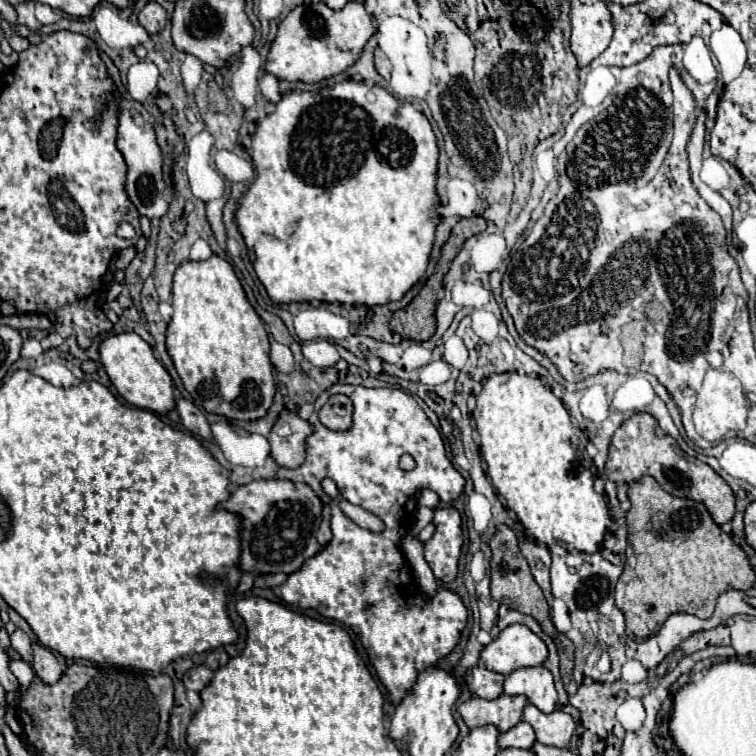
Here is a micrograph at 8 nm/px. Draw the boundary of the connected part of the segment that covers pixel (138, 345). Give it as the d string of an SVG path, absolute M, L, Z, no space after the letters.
M122 333L122 335L112 335L112 337L104 339L100 343L100 361L106 369L112 385L120 393L120 397L126 399L130 405L154 411L162 417L166 417L176 407L174 383L172 383L170 373L154 357L152 347L136 333Z

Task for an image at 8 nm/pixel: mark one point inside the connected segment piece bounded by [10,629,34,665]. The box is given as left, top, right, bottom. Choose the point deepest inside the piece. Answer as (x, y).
(21, 644)

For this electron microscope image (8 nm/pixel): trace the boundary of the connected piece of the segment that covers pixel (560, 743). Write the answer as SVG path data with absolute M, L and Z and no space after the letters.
M526 705L522 719L534 727L536 739L542 745L552 745L552 747L566 747L570 743L572 731L574 731L574 719L560 709L552 713L542 713L534 705Z

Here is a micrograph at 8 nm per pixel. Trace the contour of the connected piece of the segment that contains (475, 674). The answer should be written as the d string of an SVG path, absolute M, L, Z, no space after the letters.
M476 665L472 669L466 671L464 681L470 689L470 693L484 697L484 699L496 699L498 695L502 695L502 683L504 683L504 675L488 671L482 665Z

